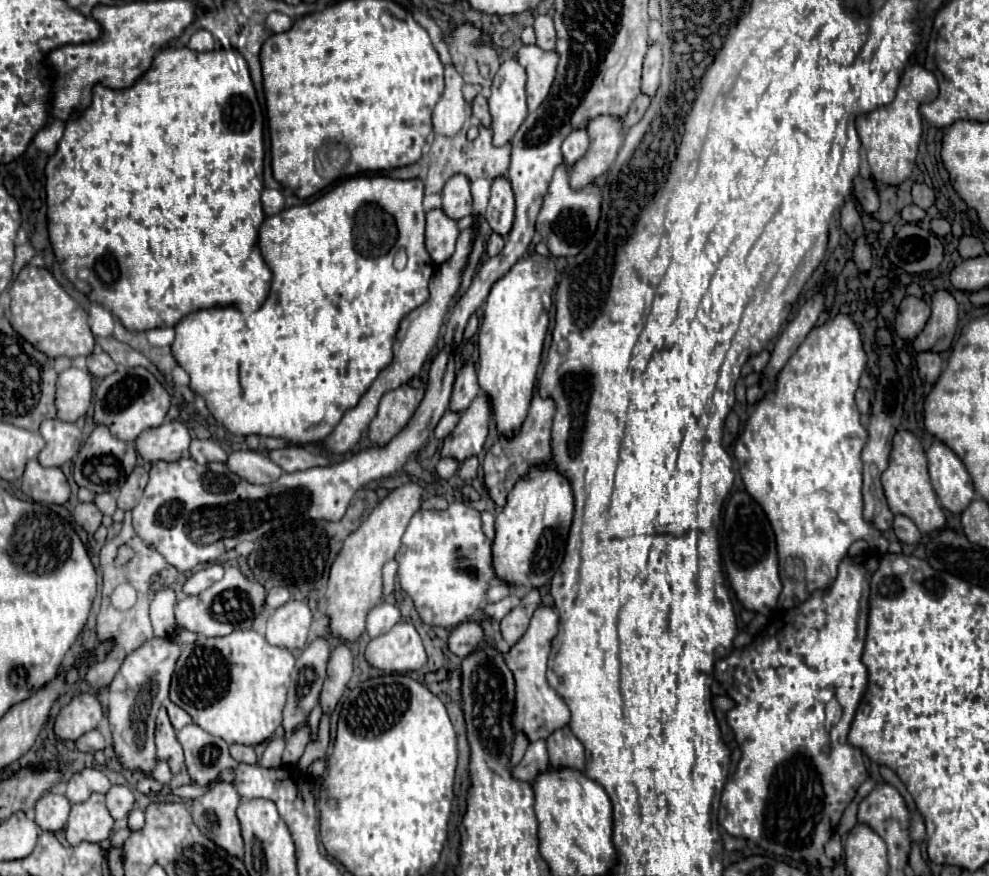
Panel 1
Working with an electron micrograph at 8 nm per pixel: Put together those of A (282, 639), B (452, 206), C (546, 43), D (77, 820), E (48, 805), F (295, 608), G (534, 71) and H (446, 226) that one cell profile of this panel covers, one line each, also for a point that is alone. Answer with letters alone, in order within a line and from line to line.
A F
B
C
D
E
G
H

